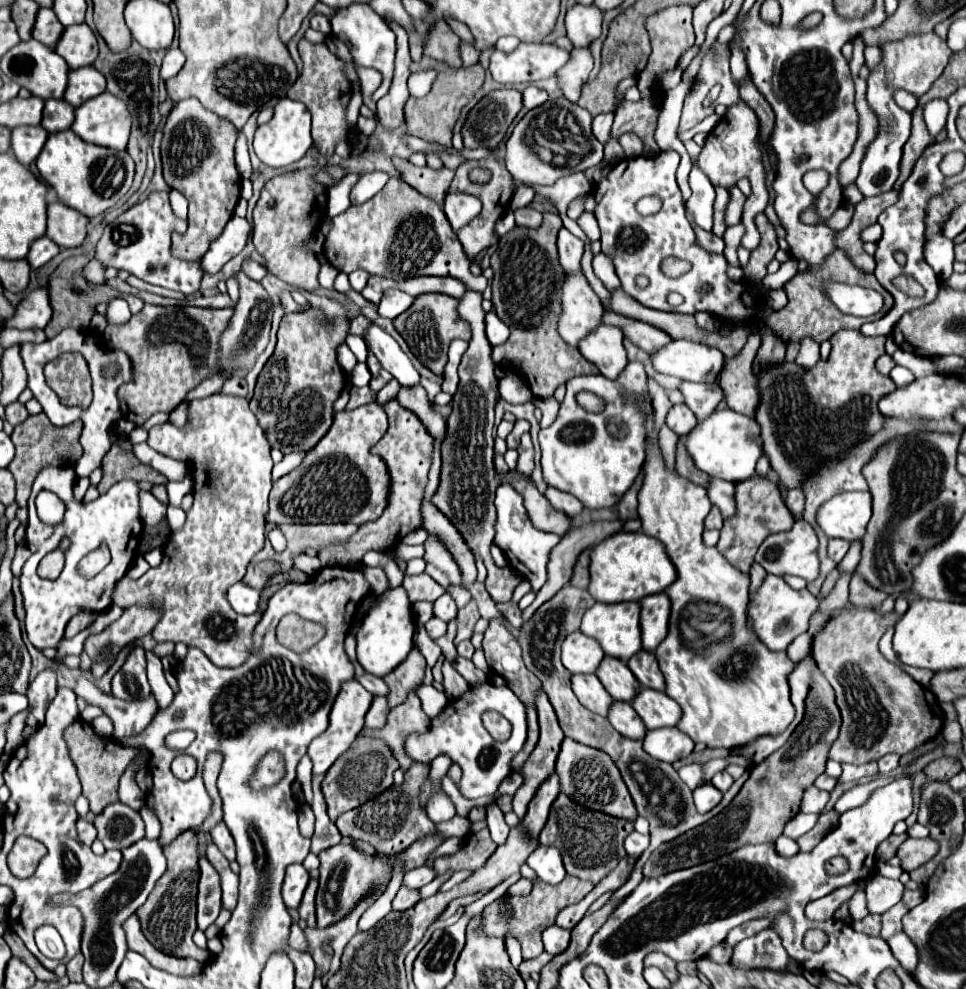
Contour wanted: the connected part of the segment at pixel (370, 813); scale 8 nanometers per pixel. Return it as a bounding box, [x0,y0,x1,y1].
[335,762,435,854]

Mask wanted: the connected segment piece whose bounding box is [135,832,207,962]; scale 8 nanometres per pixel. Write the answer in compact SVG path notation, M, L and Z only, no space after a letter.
M183 832L175 842L163 848L167 856L167 872L155 884L147 902L135 912L141 920L141 930L145 938L161 952L177 958L195 958L207 962L207 952L199 950L191 936L197 930L195 924L195 900L197 900L197 882L199 882L199 840L195 832Z

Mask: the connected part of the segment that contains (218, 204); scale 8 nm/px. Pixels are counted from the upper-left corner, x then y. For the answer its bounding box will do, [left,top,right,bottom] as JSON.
[161,98,241,258]

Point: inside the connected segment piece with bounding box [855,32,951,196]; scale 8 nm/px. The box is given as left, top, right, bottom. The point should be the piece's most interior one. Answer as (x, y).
(914, 63)

